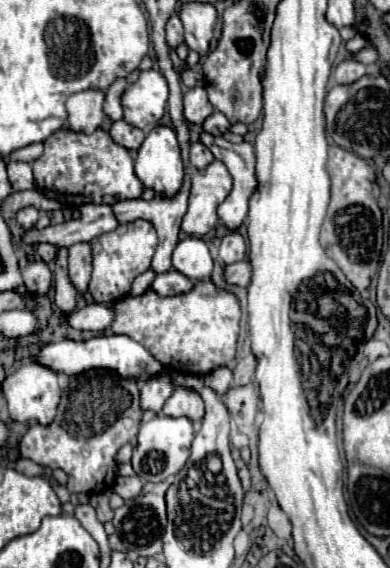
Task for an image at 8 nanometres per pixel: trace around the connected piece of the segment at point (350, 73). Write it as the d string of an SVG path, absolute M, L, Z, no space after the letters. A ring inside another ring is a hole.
M347 57L335 67L333 81L335 83L353 83L353 81L361 79L361 75L365 75L365 73L367 73L367 69L363 63L355 61L353 57Z

